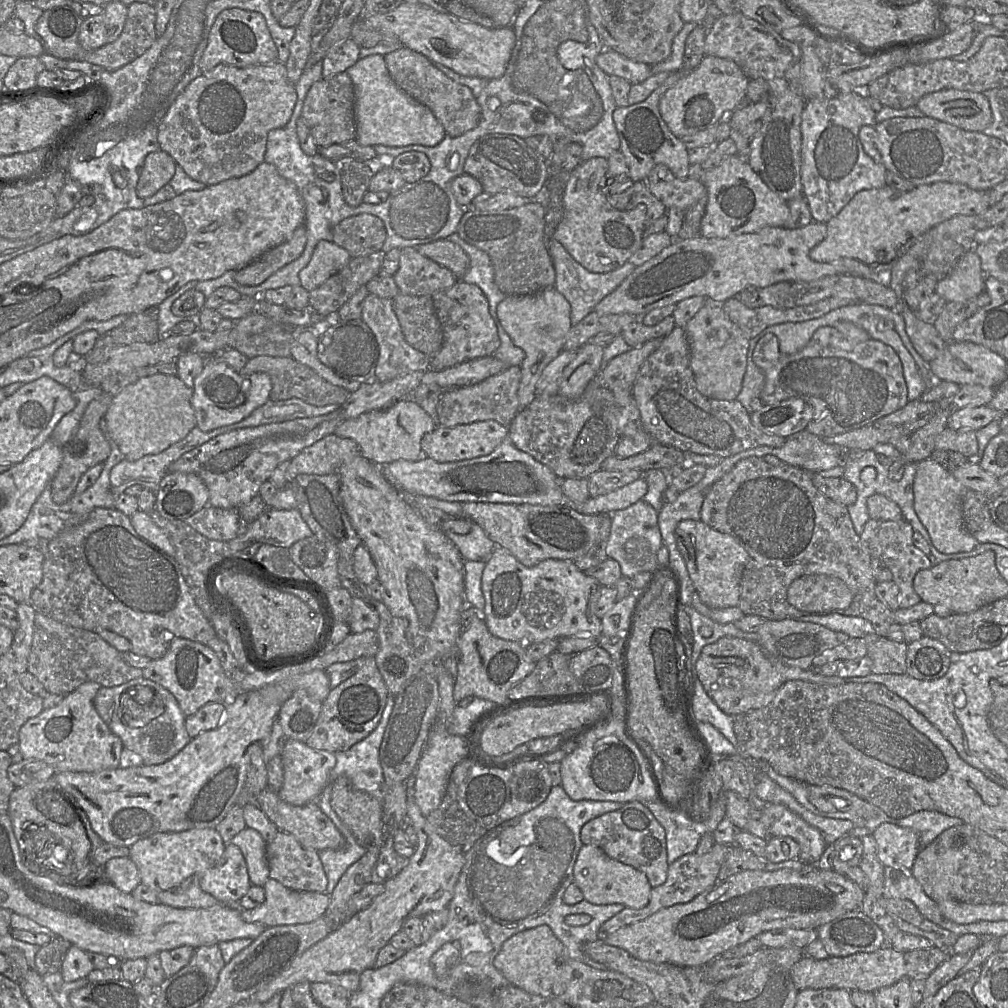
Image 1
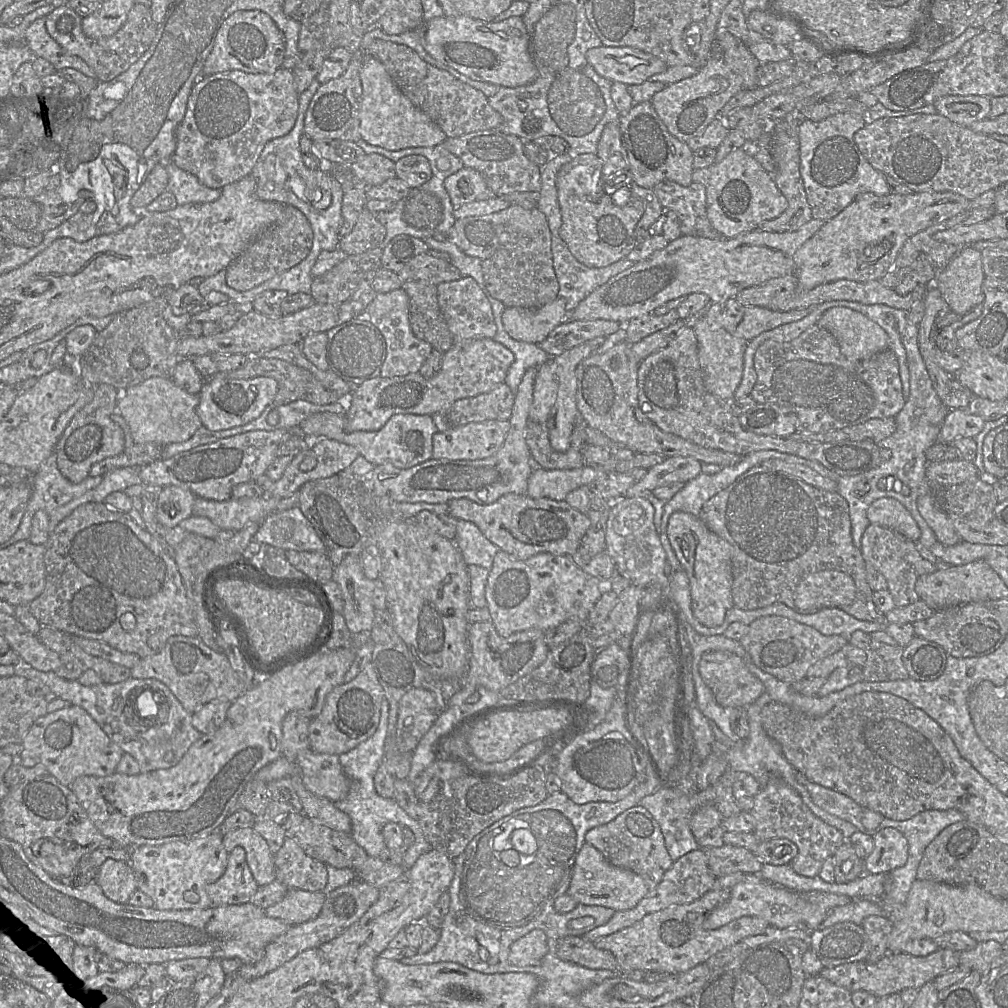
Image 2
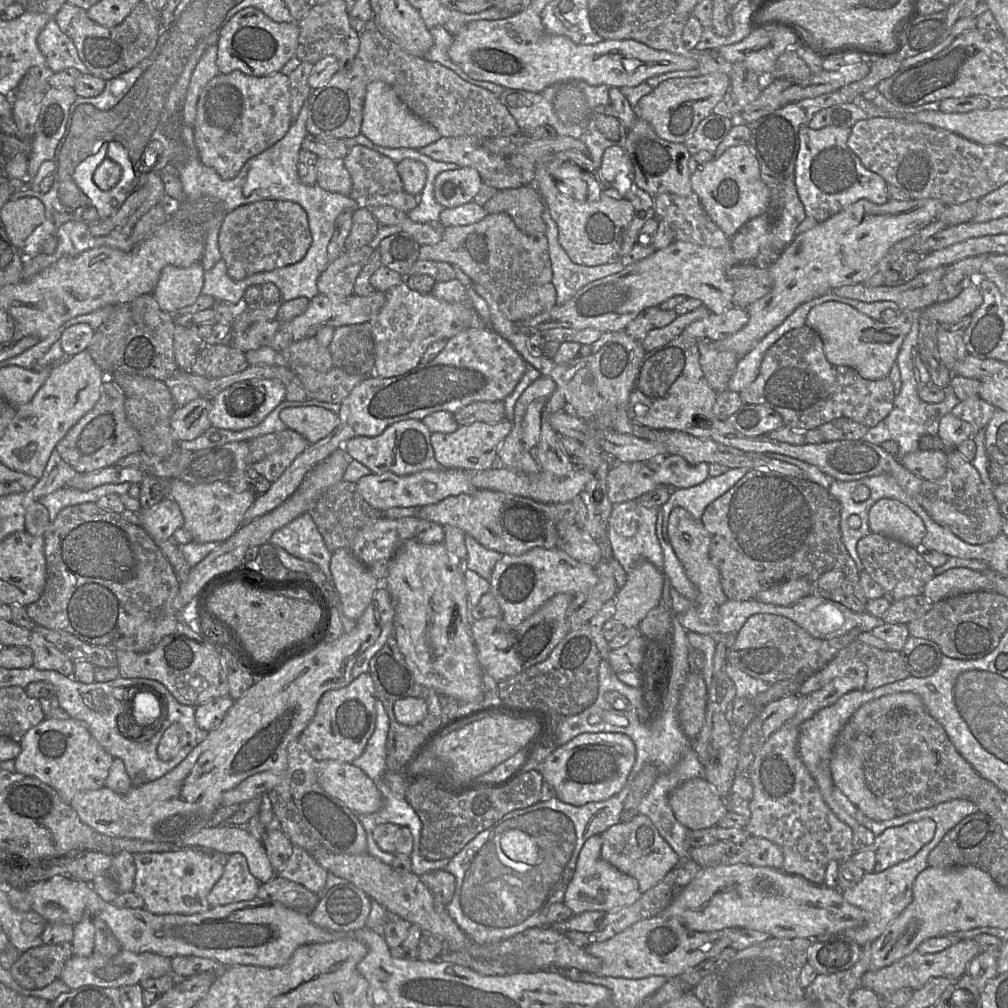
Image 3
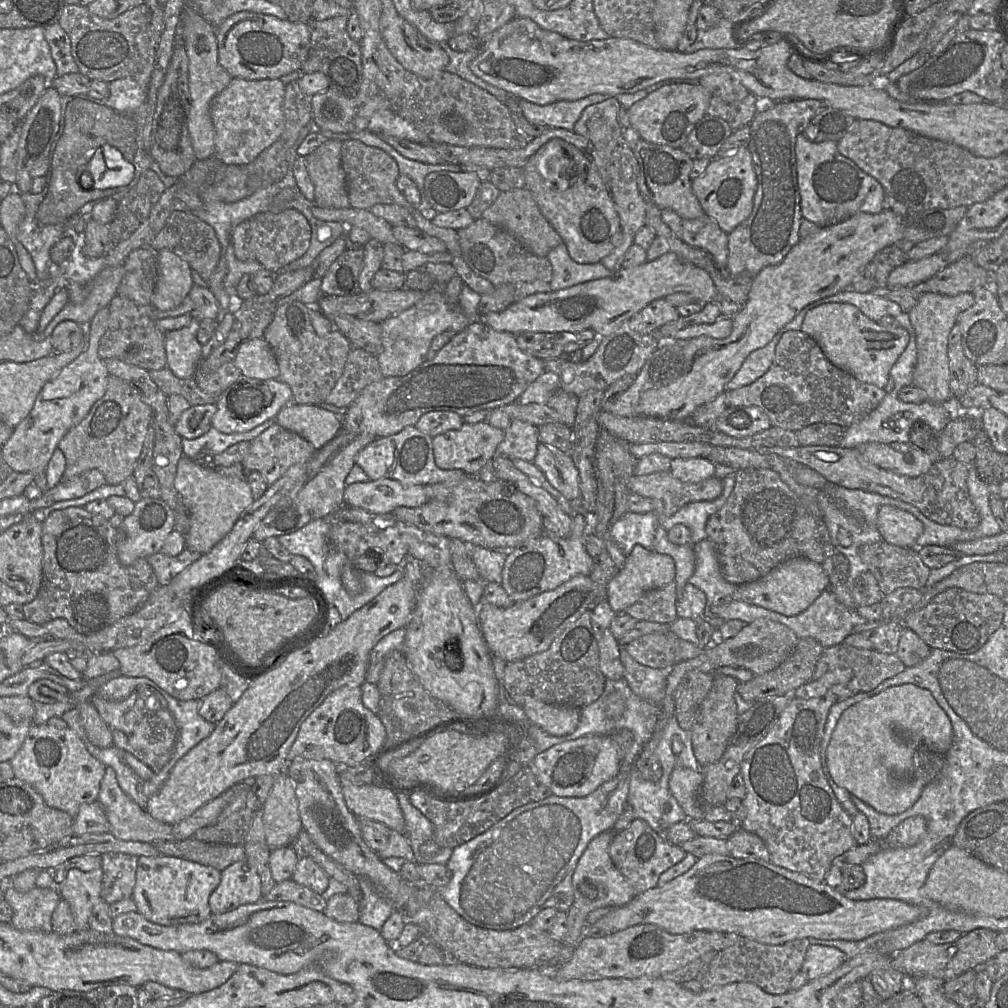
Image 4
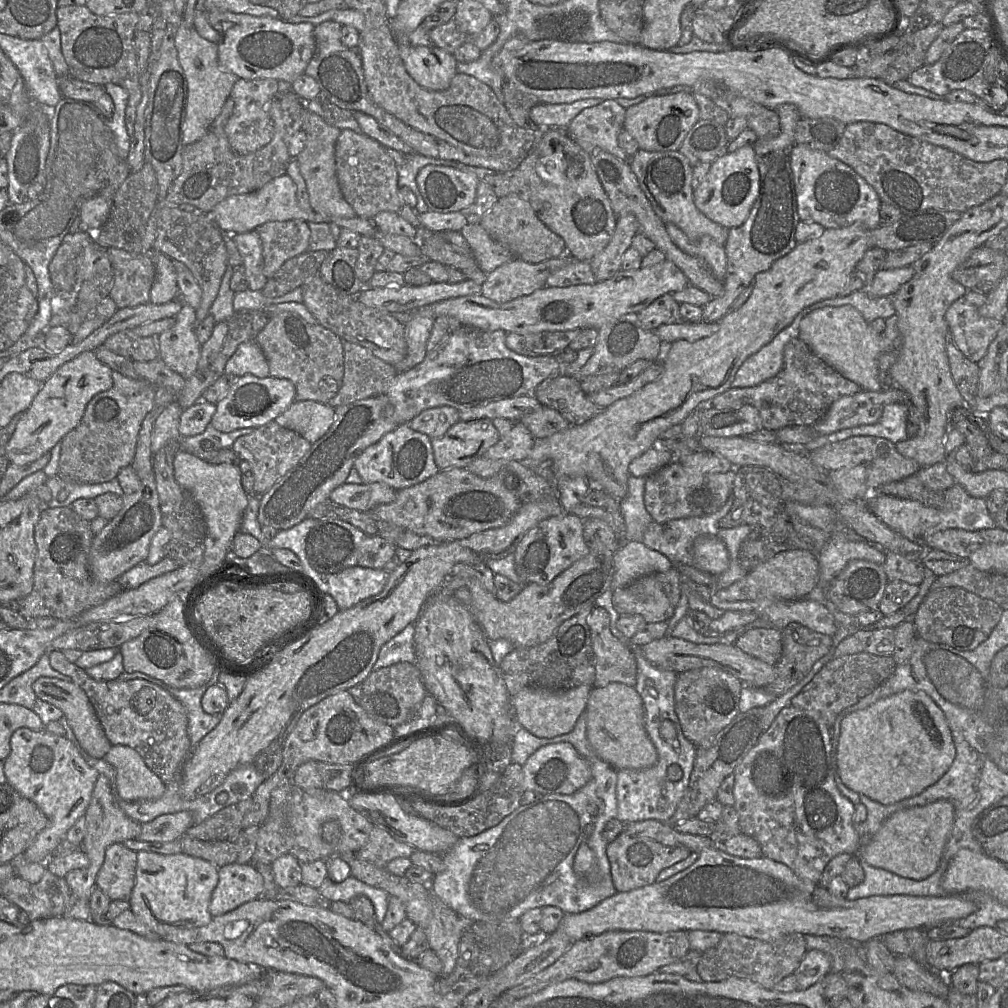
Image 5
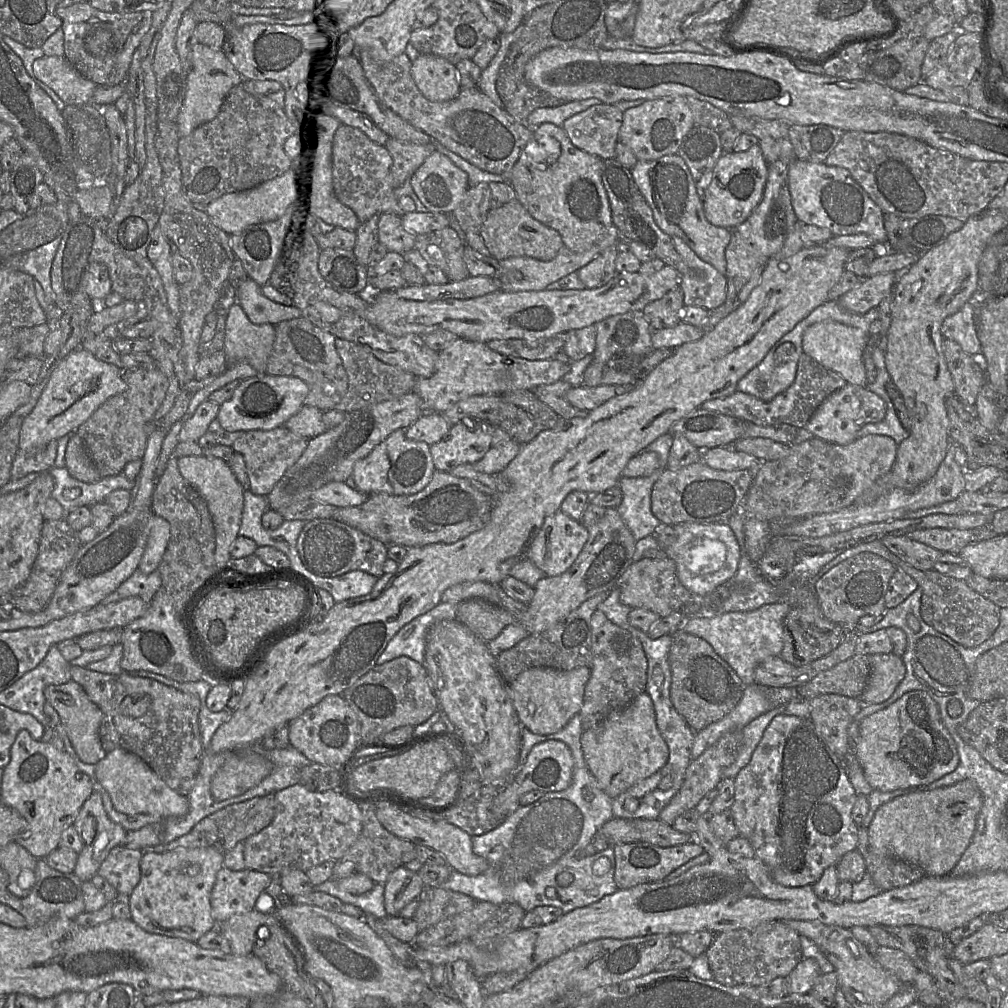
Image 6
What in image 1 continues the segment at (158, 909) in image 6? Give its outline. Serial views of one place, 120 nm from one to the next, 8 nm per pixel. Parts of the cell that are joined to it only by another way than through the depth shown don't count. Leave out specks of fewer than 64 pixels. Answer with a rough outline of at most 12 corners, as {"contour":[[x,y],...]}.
{"contour":[[215,828],[156,833],[129,847],[159,903],[222,903],[199,881],[225,847]]}

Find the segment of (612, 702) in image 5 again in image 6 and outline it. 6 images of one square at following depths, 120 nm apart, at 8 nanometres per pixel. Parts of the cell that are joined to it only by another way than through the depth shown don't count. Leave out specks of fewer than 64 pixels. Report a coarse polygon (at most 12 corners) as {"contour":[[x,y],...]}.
{"contour":[[645,691],[584,730],[588,768],[612,799],[669,757]]}

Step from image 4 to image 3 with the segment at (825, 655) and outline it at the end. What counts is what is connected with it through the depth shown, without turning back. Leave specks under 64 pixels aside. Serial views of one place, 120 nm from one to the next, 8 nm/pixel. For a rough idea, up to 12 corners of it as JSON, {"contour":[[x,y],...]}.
{"contour":[[858,639],[836,656],[865,664],[866,691],[910,675],[899,651]]}

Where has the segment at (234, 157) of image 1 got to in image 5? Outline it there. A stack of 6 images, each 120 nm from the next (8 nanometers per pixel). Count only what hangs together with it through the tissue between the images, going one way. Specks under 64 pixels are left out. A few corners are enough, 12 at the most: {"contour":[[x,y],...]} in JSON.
{"contour":[[276,79],[235,82],[225,132],[246,155],[273,138]]}

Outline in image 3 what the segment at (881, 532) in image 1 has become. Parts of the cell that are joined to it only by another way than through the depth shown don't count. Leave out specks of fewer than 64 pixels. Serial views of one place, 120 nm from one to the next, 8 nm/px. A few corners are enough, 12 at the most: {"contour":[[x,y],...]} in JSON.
{"contour":[[870,532],[856,549],[890,603],[923,594],[934,568],[916,548]]}

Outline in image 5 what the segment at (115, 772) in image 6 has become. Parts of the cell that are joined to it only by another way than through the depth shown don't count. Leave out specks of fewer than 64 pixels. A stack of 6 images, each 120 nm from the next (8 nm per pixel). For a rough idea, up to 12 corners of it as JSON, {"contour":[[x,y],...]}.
{"contour":[[115,745],[103,759],[128,802],[157,800],[166,785],[134,749]]}

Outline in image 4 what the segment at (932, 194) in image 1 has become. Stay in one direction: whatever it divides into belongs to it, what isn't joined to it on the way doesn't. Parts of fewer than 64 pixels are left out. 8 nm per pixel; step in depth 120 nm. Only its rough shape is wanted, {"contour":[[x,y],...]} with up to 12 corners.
{"contour":[[859,212],[754,277],[727,338],[683,342],[638,415],[691,418],[804,307],[849,288],[903,216]]}

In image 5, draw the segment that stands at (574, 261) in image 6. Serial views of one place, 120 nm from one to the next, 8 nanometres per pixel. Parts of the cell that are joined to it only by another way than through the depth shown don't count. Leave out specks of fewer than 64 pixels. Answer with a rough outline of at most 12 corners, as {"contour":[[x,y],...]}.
{"contour":[[514,258],[486,274],[481,295],[497,303],[546,286],[575,258]]}

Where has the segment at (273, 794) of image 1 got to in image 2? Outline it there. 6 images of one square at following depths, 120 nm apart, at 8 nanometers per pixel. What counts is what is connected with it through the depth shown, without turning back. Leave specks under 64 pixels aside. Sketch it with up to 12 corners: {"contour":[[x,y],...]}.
{"contour":[[303,813],[282,826],[311,858],[378,889],[406,869]]}

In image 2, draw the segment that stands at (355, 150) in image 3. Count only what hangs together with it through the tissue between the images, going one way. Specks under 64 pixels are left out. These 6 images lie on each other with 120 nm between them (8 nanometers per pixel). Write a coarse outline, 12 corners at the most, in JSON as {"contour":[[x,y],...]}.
{"contour":[[365,154],[349,168],[367,187],[396,177],[395,162]]}

